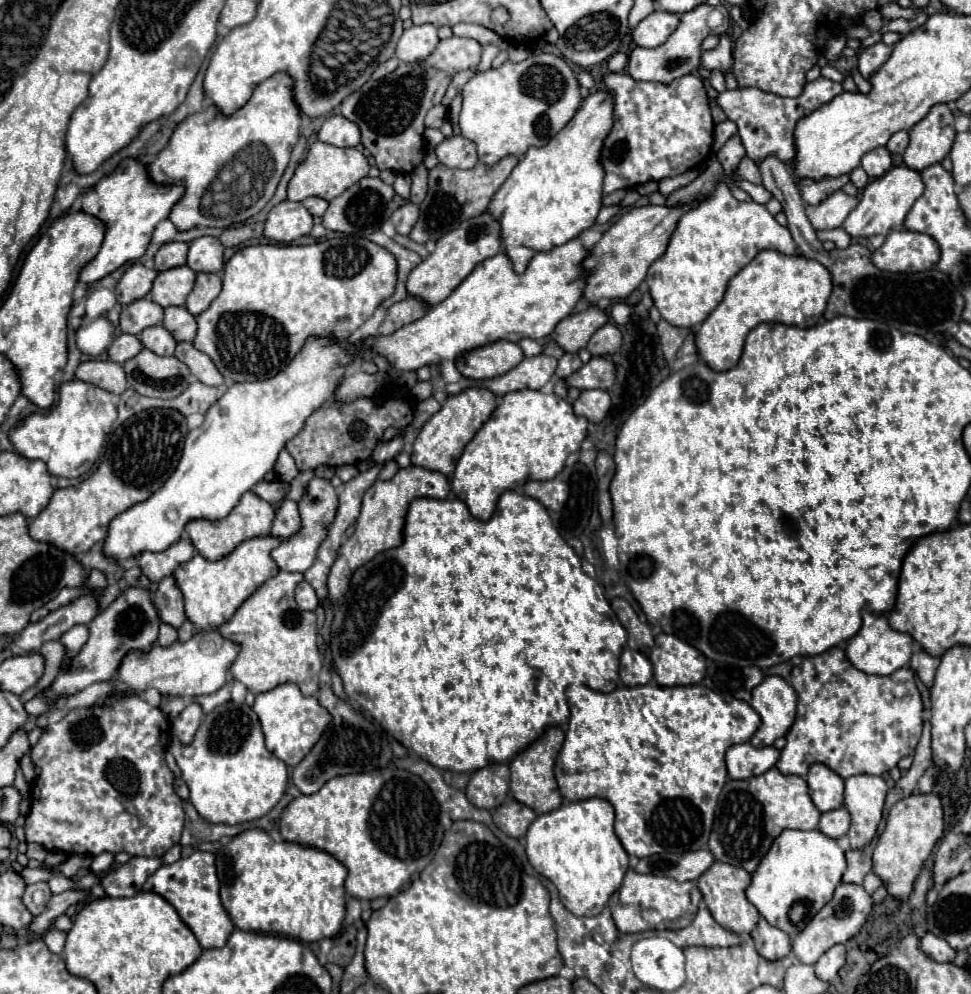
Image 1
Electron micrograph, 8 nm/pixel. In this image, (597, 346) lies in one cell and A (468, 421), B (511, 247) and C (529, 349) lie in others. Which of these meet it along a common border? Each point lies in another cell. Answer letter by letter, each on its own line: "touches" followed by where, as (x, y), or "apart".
A: apart
B: apart
C: apart

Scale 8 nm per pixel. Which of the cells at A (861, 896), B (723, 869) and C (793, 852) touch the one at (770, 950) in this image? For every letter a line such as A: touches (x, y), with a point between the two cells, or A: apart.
A: touches (790, 947)
B: touches (755, 926)
C: touches (776, 926)

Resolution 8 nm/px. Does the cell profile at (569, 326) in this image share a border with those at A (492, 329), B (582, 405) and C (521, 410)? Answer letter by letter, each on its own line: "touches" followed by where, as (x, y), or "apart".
A: touches (560, 321)
B: apart
C: apart

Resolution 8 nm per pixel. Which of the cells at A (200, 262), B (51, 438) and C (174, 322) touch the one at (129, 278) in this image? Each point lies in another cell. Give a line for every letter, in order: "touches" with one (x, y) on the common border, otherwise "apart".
A: apart
B: apart
C: apart

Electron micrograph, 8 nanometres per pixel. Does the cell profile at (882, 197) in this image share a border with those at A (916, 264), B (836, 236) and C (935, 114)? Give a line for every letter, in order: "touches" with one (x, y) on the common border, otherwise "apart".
A: touches (894, 229)
B: touches (847, 233)
C: touches (910, 167)

